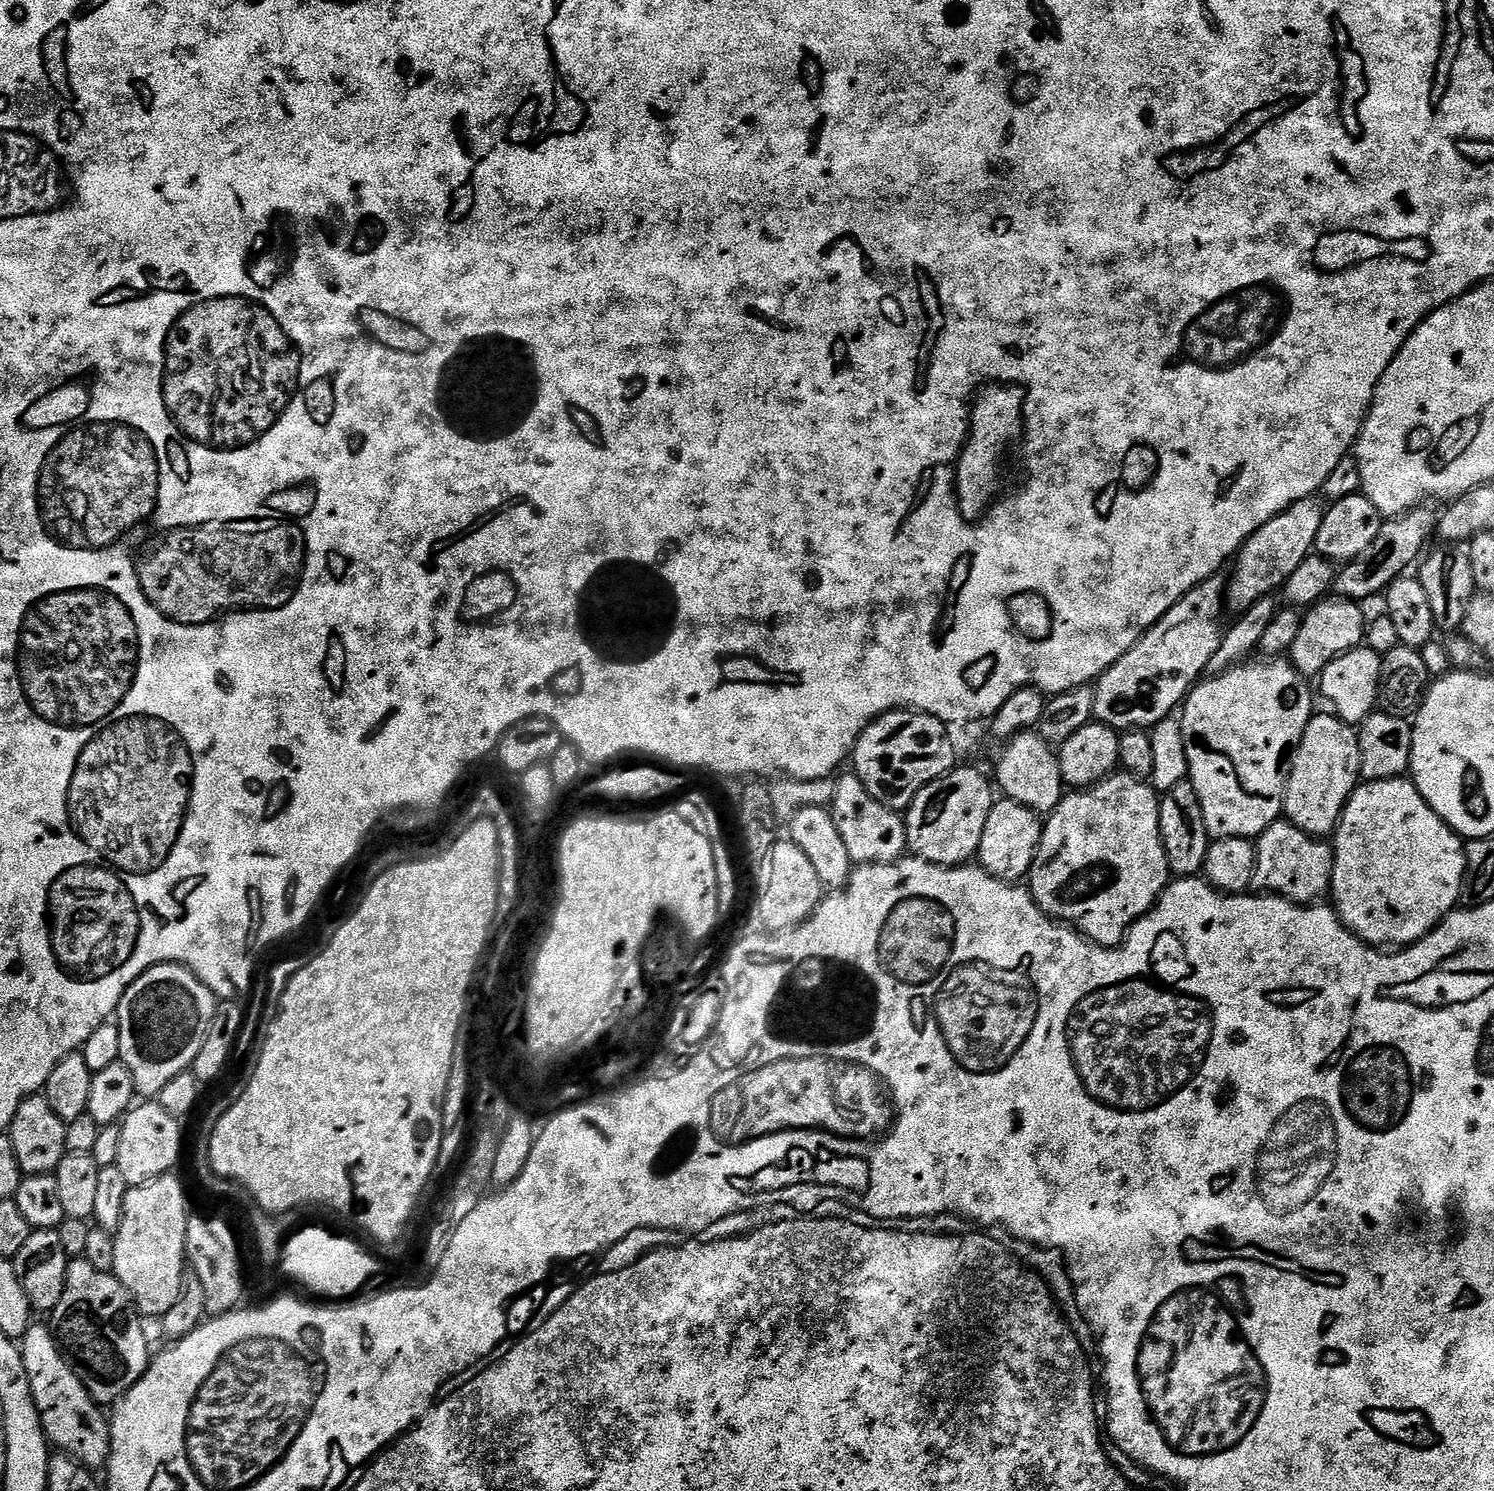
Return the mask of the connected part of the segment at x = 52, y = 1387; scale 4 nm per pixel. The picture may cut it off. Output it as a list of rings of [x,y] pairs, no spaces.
[[[33,1323],[22,1341],[24,1374],[32,1391],[32,1401],[40,1415],[40,1425],[53,1449],[84,1465],[89,1470],[103,1469],[110,1454],[110,1420],[102,1413],[101,1405],[82,1386],[68,1365],[68,1359],[56,1344],[51,1327]]]

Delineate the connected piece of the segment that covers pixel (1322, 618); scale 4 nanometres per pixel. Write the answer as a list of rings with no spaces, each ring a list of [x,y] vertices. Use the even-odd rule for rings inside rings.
[[[1325,598],[1313,604],[1303,613],[1302,630],[1298,630],[1298,638],[1294,638],[1290,649],[1292,665],[1305,678],[1319,677],[1334,658],[1346,654],[1350,650],[1361,647],[1366,640],[1366,619],[1359,603],[1343,598]]]

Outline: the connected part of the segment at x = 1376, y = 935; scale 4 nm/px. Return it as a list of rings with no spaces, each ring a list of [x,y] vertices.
[[[1411,779],[1361,783],[1344,804],[1334,836],[1340,839],[1340,848],[1338,844],[1330,900],[1341,922],[1364,943],[1373,946],[1416,944],[1459,905],[1466,865],[1465,841],[1428,805]]]

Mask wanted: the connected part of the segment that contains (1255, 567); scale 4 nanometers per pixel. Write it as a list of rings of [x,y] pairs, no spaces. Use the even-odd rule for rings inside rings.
[[[1319,499],[1299,500],[1258,529],[1235,557],[1236,569],[1232,572],[1232,580],[1230,576],[1226,584],[1227,607],[1243,610],[1263,596],[1273,595],[1277,590],[1283,589],[1290,574],[1302,566],[1306,557],[1313,555],[1318,526],[1322,526],[1325,511],[1325,505]]]

